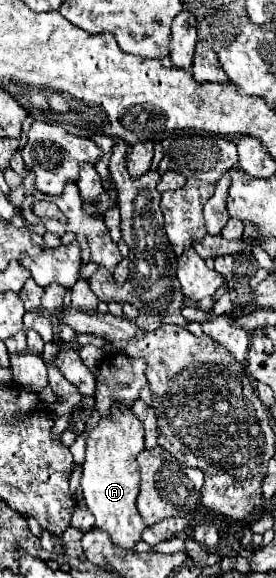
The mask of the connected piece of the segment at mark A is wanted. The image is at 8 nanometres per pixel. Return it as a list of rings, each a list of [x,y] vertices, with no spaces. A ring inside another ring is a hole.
[[[113,405],[111,417],[101,419],[99,425],[87,435],[87,457],[81,477],[85,503],[95,517],[95,527],[105,531],[117,547],[127,551],[141,541],[141,533],[147,527],[135,505],[141,481],[135,461],[139,451],[143,451],[143,425],[131,409],[119,411],[119,407]]]

